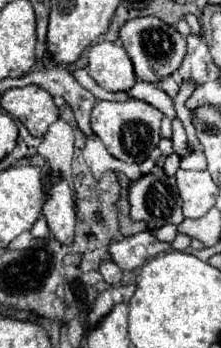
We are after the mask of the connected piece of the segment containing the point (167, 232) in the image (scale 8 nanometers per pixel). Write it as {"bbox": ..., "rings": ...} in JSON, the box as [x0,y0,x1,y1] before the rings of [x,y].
{"bbox":[155,225,177,243],"rings":[[[163,225],[161,229],[155,231],[155,237],[157,237],[159,241],[163,241],[163,243],[173,243],[175,235],[177,235],[177,227],[175,227],[175,225]]]}

